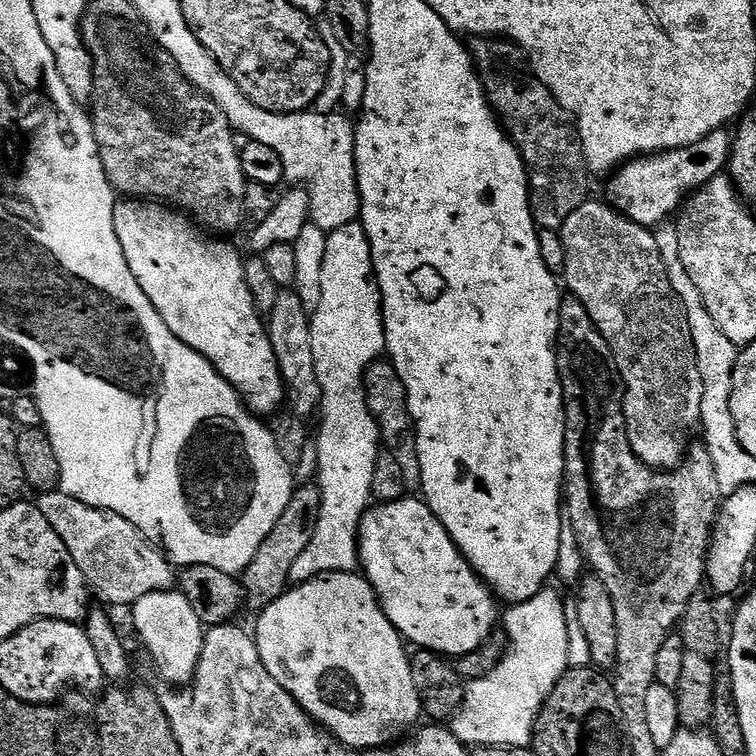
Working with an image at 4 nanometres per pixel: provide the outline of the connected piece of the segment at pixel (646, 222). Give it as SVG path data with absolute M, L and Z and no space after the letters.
M724 130L712 132L685 148L645 154L620 165L611 173L607 203L644 228L655 229L663 225L667 221L664 219L668 215L671 217L683 205L689 193L725 171L728 159L732 157L732 136L726 133Z

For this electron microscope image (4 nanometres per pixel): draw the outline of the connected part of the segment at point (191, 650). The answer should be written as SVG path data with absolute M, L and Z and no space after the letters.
M179 590L151 592L131 605L132 624L140 635L146 651L152 655L156 668L168 686L188 686L196 677L204 645L206 625L194 614L194 606Z

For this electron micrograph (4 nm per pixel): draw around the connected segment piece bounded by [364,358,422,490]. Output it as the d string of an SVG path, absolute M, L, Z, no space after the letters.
M387 359L377 360L366 370L364 397L370 414L380 431L380 443L383 451L394 454L394 462L398 462L408 489L419 489L422 482L422 466L418 462L416 427L412 425L412 415L408 409L406 386L402 386L402 378L398 378L398 370L394 370L394 366Z

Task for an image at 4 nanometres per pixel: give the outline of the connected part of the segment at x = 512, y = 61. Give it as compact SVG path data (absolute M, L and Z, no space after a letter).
M476 38L471 41L470 51L476 66L476 72L488 96L488 104L496 114L508 137L520 152L522 162L528 171L528 190L532 197L532 217L536 219L537 229L558 230L589 199L588 179L590 173L588 163L582 150L580 131L576 128L576 121L550 94L550 90L536 77L532 71L525 53L517 45L503 38Z

